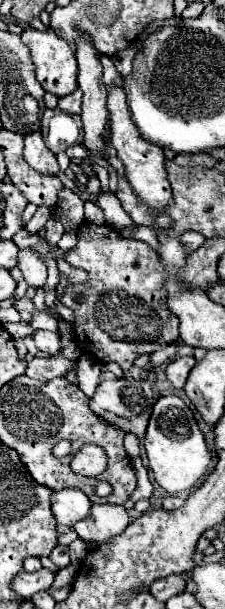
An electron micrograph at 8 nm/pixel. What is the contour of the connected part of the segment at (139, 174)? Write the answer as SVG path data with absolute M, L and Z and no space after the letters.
M109 85L107 91L109 91L107 109L109 109L109 115L111 115L111 145L117 149L117 157L125 163L127 179L129 179L131 187L155 213L155 225L159 229L169 229L171 227L171 217L165 215L165 207L171 203L171 187L169 187L169 181L167 181L163 151L159 149L159 145L151 145L149 141L143 141L143 135L139 133L139 129L135 129L131 113L127 109L123 87Z

